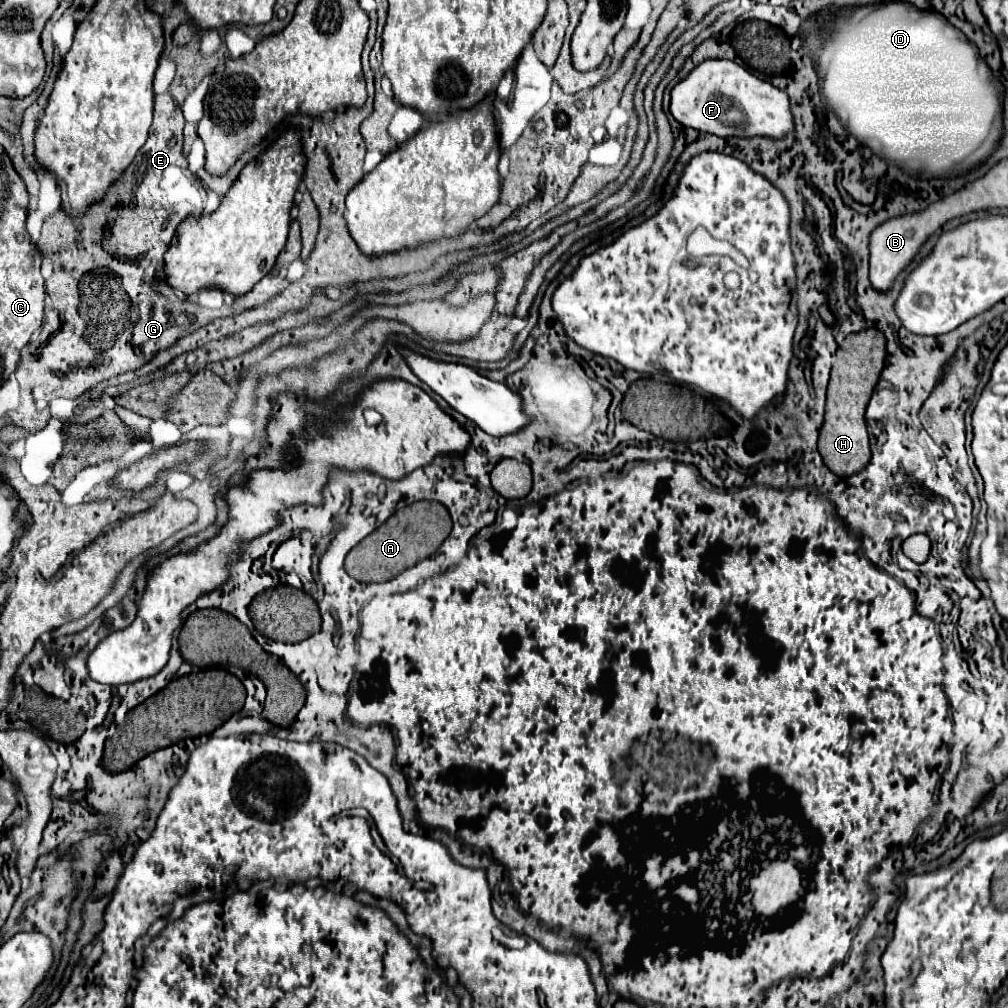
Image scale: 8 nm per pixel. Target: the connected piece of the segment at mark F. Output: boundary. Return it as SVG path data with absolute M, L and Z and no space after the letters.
M705 60L671 92L673 118L699 132L709 132L721 138L783 138L793 132L795 122L787 92L775 88L771 82L757 78L743 66L731 60Z

